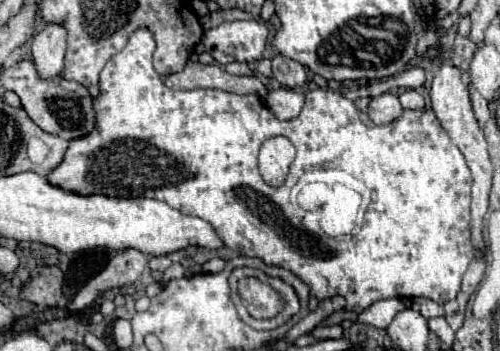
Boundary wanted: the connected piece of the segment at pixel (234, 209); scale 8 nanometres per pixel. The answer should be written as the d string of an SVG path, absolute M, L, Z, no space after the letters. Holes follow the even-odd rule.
M144 28L136 30L126 48L112 56L106 66L100 72L100 94L94 98L94 112L96 112L96 124L90 132L90 136L80 136L78 140L68 142L66 156L54 172L46 176L50 184L58 184L58 188L66 188L68 192L78 192L80 196L90 196L90 194L104 194L104 196L118 196L118 198L138 198L146 196L150 192L152 198L164 200L168 206L180 210L182 214L192 214L198 216L206 222L210 222L222 242L232 248L242 252L244 256L258 256L264 264L268 266L282 266L296 274L304 284L310 288L310 296L318 300L334 298L334 296L344 296L346 298L346 310L360 314L362 310L370 308L378 300L386 298L430 298L438 304L444 304L448 300L454 300L464 272L468 270L468 264L474 260L474 248L470 242L470 184L472 184L472 174L464 162L464 156L460 150L452 144L448 132L440 126L440 120L434 116L432 110L404 110L402 116L390 124L382 126L366 126L358 118L358 110L352 100L344 98L340 92L334 90L322 90L314 88L306 92L306 104L302 112L294 120L278 120L264 104L262 98L248 94L232 94L232 92L222 92L222 90L206 90L206 88L196 88L196 90L170 90L162 84L158 72L152 66L152 52L156 48L156 42L152 34ZM274 136L286 136L294 144L294 162L292 162L292 172L288 174L284 186L272 188L268 186L260 172L258 172L258 148L262 140L274 138Z

